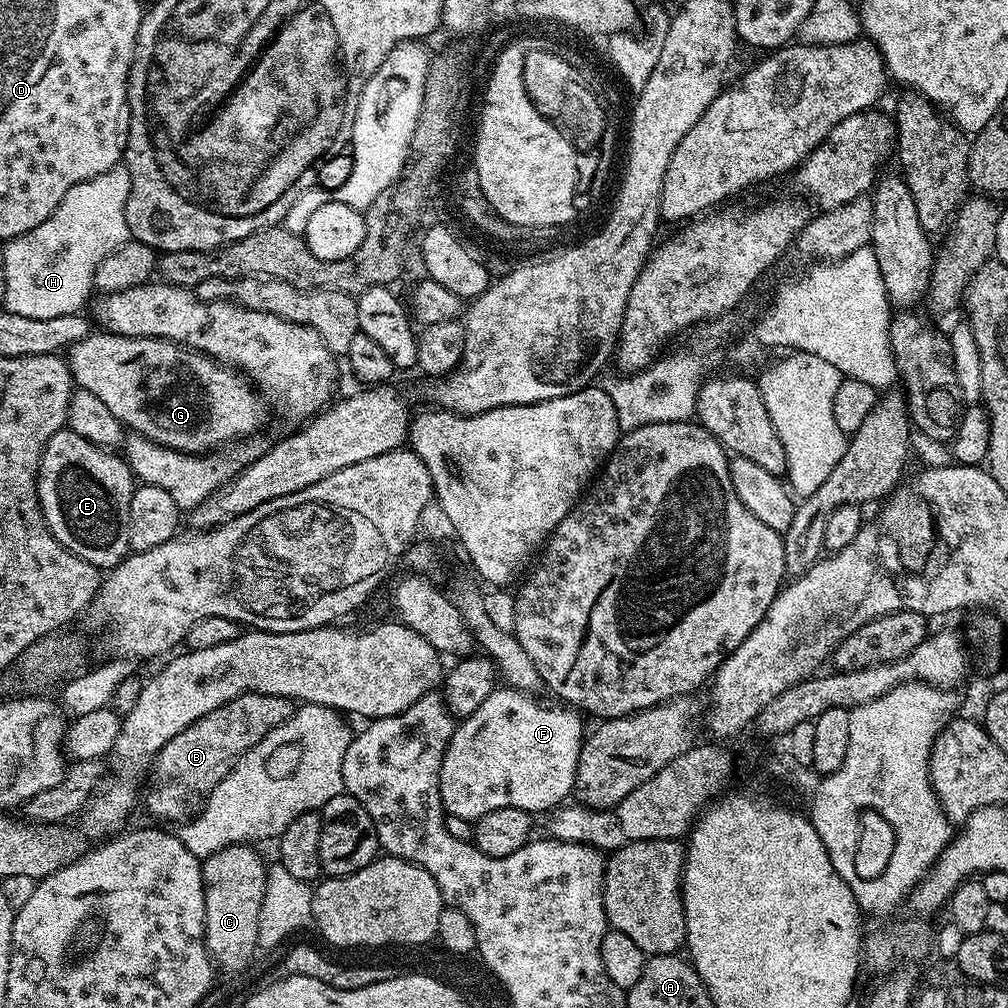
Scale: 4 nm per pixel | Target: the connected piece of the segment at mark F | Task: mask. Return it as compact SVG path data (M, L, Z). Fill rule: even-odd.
M498 686L488 695L486 702L474 710L474 714L463 717L457 723L446 746L440 771L440 797L447 815L475 822L482 818L482 814L503 808L548 814L573 795L578 758L586 735L585 717L571 706L561 706L556 702L552 705L539 704L536 698L531 692Z

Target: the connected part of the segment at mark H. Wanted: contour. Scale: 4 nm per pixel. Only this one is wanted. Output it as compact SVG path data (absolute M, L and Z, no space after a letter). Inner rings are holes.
M116 164L106 170L106 174L98 174L98 178L78 182L78 186L66 190L66 198L58 202L54 214L50 214L42 226L34 226L34 230L7 241L3 245L2 260L6 270L3 307L14 314L22 314L22 318L43 320L80 312L93 295L92 279L98 262L130 238L126 202L131 185L128 165Z

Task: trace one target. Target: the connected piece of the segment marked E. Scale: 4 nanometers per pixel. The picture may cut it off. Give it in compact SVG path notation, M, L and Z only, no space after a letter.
M65 426L44 448L36 489L49 530L78 558L111 570L129 555L128 519L134 487L132 469L123 455L86 442Z

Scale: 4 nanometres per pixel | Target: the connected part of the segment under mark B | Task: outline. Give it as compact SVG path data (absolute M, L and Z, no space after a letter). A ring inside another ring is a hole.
M247 692L218 706L218 710L210 710L210 714L186 726L182 734L174 734L174 738L162 746L142 796L143 807L145 804L149 814L160 820L191 820L200 813L201 805L214 790L214 786L218 786L218 782L230 774L232 767L250 749L258 746L266 734L270 734L270 730L282 726L282 722L290 719L293 711L293 701L257 692Z

